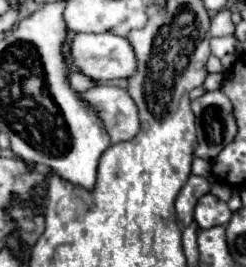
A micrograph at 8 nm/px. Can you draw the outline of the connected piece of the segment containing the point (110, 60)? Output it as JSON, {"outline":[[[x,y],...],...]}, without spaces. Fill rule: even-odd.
{"outline":[[[79,33],[71,43],[75,65],[95,81],[129,79],[137,71],[137,55],[127,37],[113,33]]]}

